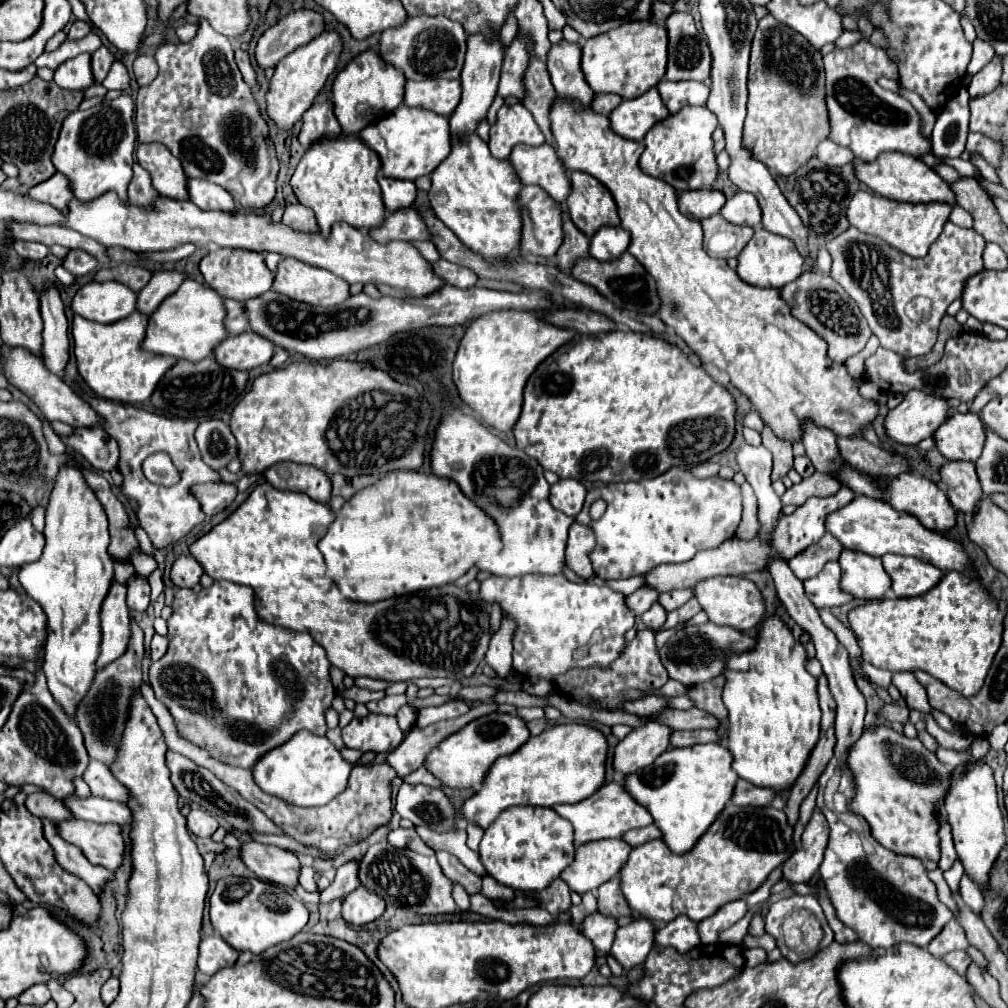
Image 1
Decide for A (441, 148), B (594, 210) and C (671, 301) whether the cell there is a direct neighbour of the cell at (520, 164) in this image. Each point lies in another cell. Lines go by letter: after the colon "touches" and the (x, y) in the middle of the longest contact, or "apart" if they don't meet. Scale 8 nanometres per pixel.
A: apart
B: touches (570, 187)
C: touches (561, 159)

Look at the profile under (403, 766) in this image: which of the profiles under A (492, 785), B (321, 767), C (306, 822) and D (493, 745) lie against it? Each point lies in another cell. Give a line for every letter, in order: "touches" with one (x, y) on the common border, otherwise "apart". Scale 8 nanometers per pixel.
A: apart
B: apart
C: touches (392, 768)
D: touches (457, 731)

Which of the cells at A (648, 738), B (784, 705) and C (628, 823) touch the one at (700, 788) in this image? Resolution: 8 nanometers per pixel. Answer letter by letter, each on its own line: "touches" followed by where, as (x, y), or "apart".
A: touches (646, 766)
B: touches (732, 760)
C: touches (637, 801)

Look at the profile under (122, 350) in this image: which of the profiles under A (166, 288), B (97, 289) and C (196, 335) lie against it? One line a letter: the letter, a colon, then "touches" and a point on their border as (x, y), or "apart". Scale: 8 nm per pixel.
A: touches (142, 313)
B: touches (103, 323)
C: touches (150, 351)

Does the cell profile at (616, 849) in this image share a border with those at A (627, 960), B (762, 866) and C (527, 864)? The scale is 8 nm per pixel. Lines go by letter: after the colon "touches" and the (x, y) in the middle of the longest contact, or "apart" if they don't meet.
A: apart
B: touches (625, 860)
C: touches (571, 862)

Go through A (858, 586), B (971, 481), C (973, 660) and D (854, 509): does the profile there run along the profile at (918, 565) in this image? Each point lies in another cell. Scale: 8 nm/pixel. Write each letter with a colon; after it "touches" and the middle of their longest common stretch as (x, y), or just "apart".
A: touches (886, 571)
B: apart
C: touches (922, 593)
D: touches (914, 557)

